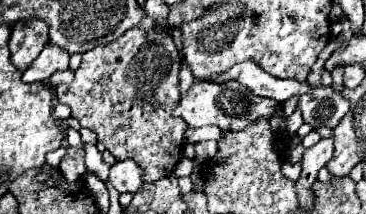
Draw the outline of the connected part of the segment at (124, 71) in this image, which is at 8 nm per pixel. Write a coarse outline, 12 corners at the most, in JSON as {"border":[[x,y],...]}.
{"border":[[162,29],[86,51],[56,97],[146,183],[184,155]]}

